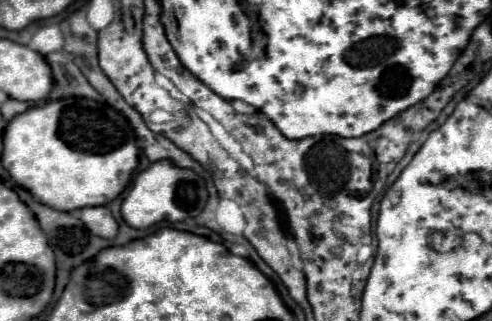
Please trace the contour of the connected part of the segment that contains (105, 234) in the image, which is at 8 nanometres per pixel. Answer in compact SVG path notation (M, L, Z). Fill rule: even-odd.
M83 207L77 217L85 223L85 227L103 239L113 239L117 235L117 221L113 219L107 207Z

